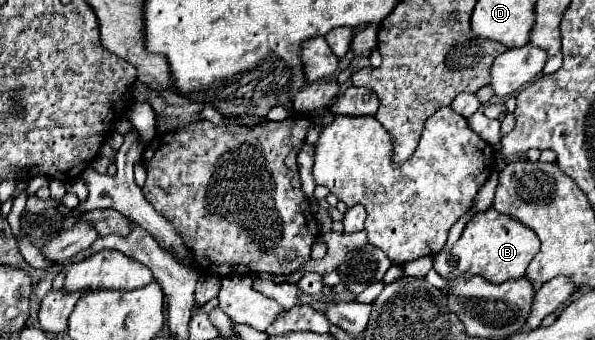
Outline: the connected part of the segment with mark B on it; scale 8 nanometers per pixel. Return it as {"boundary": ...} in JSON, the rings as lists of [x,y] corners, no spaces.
{"boundary":[[[489,208],[473,216],[463,236],[453,246],[443,248],[433,256],[433,268],[443,278],[461,276],[469,280],[473,276],[483,276],[493,284],[501,284],[509,278],[525,276],[525,270],[537,252],[539,252],[539,238],[531,228],[523,226],[521,222],[517,222],[507,214],[499,214],[495,208]]]}

